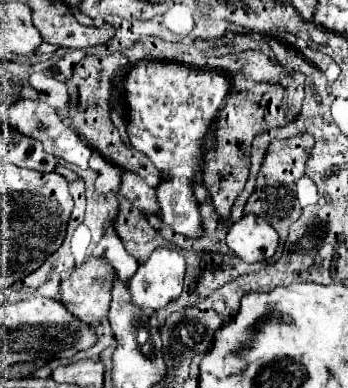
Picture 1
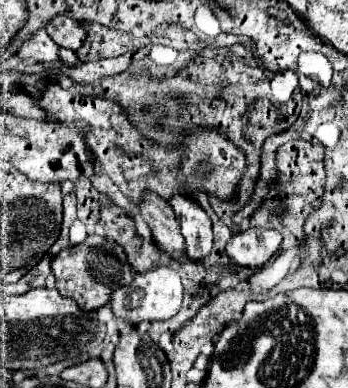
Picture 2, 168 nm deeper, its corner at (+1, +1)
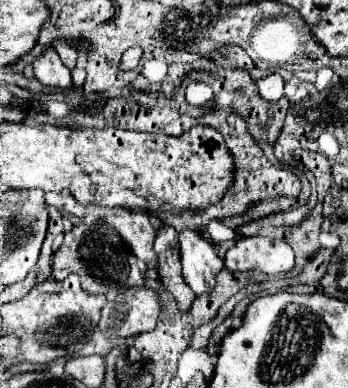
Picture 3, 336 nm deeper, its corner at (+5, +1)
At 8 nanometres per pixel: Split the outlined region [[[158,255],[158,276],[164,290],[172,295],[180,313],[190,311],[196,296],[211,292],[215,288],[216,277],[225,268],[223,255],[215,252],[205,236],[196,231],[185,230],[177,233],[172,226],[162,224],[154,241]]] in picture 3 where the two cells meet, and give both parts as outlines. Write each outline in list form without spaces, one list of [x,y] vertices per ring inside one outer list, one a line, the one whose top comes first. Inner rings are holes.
[[[162,224],[154,241],[154,250],[158,255],[158,276],[164,285],[164,290],[172,295],[180,313],[190,311],[196,295],[185,284],[180,262],[179,237],[172,226]]]
[[[182,231],[178,241],[185,284],[196,296],[214,290],[217,275],[226,269],[223,255],[215,252],[205,236],[196,231]]]

